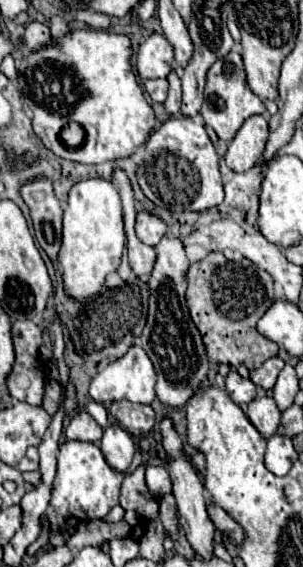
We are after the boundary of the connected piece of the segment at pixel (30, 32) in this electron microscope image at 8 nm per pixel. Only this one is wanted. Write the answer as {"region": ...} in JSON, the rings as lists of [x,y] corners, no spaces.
{"region":[[[29,21],[25,25],[25,45],[27,49],[39,49],[39,45],[47,45],[47,41],[51,39],[51,33],[49,33],[49,27],[45,23],[39,23],[39,21]]]}

